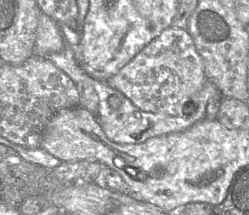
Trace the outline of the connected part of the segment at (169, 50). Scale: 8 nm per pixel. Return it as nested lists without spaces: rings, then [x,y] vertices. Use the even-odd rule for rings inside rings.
[[[172,25],[164,29],[106,83],[120,91],[145,112],[164,113],[177,103],[186,103],[206,81],[204,65],[187,29]]]

